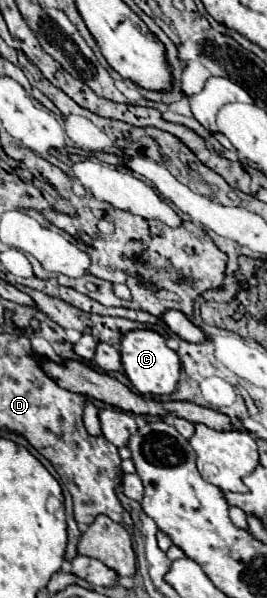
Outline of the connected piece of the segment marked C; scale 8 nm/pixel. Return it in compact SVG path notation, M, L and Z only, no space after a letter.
M130 330L120 340L120 352L122 352L122 368L132 382L132 386L140 394L152 394L152 396L164 396L172 394L176 390L176 384L180 380L180 358L174 350L166 346L166 340L154 332L154 330Z

